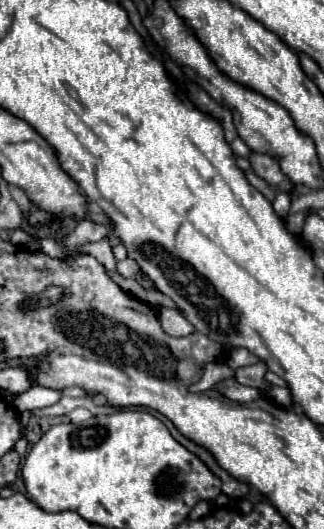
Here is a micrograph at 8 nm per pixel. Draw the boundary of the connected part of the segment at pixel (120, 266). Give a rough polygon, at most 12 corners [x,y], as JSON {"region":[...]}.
{"region":[[130,258],[116,262],[122,278],[134,278],[138,264]]}

